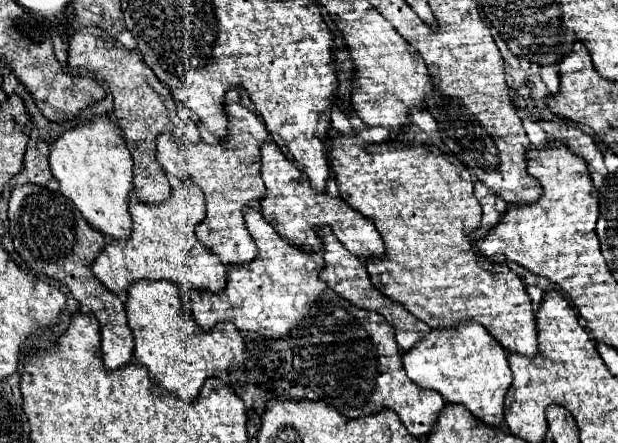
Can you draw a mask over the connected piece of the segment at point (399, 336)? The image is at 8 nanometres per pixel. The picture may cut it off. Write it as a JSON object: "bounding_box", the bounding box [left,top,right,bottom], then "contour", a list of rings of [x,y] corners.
{"bounding_box":[396,329,428,351],"contour":[[[412,329],[410,333],[396,333],[396,343],[402,351],[408,351],[412,349],[428,331],[418,331],[418,329]]]}

